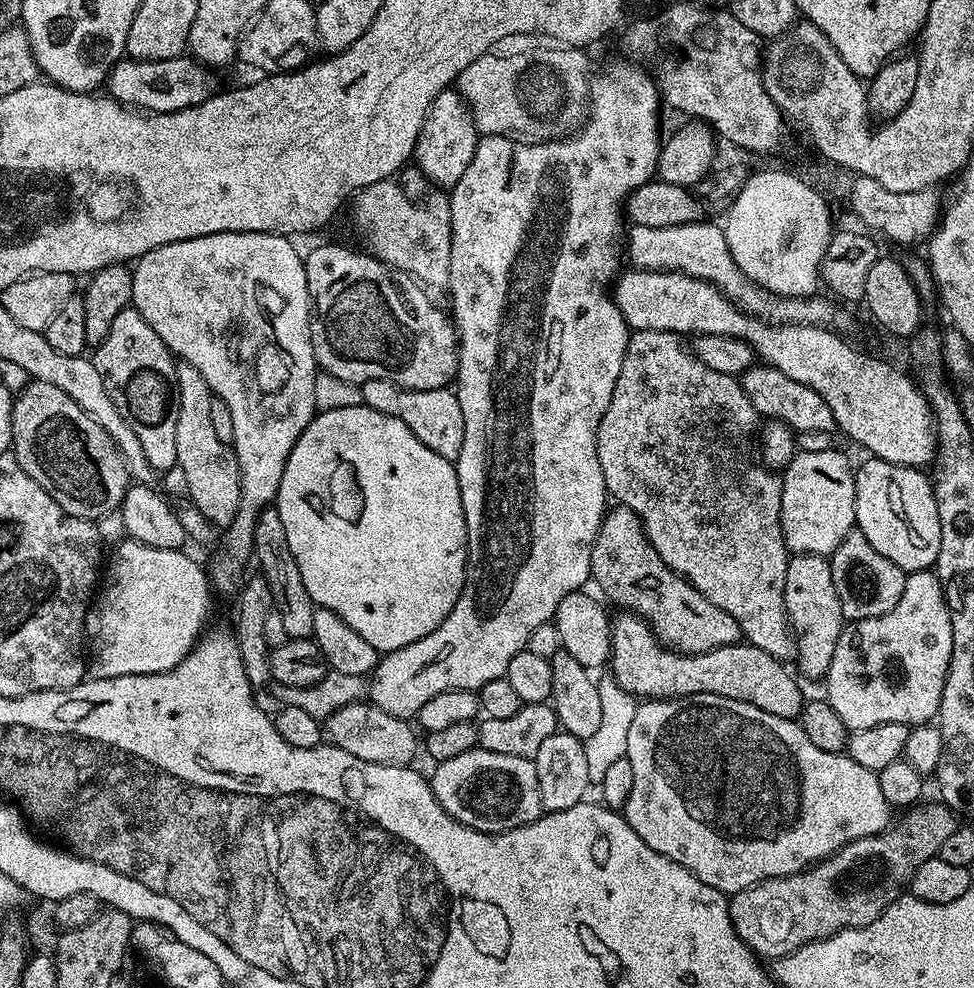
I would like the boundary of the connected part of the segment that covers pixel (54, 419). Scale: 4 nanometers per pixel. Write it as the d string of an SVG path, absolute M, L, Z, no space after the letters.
M32 380L12 401L12 446L18 466L58 502L58 506L64 508L66 514L77 516L83 520L96 522L101 516L106 516L117 511L124 503L124 495L130 487L130 477L126 468L126 462L114 444L110 434L94 422L70 398L70 394L62 394L58 386L50 386L50 382Z

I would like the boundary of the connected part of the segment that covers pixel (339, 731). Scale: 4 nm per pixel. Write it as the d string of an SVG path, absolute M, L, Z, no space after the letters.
M371 702L342 706L326 722L327 739L335 747L346 750L346 754L354 754L354 758L362 758L362 762L375 764L411 765L416 756L416 748L418 752L418 736L416 740L415 731L417 729L405 717L386 714L386 710Z

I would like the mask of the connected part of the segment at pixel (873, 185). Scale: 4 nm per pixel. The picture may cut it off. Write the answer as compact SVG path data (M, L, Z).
M855 174L847 178L849 180L838 181L836 188L840 192L848 192L848 204L864 219L865 229L873 233L881 232L886 239L893 240L896 244L916 244L919 240L921 243L927 241L936 231L942 215L942 203L940 204L939 191L936 188L898 194L894 190L886 190L886 186L882 186L882 182L874 178Z

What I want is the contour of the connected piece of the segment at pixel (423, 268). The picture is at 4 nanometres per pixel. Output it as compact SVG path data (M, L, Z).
M395 179L374 182L374 186L366 186L351 197L352 216L360 223L360 228L364 231L364 240L368 243L367 251L396 272L405 272L408 276L413 276L419 284L429 289L443 289L450 278L452 215L450 214L449 193L444 190L432 190L436 192L429 194L425 204L415 204L396 183Z

